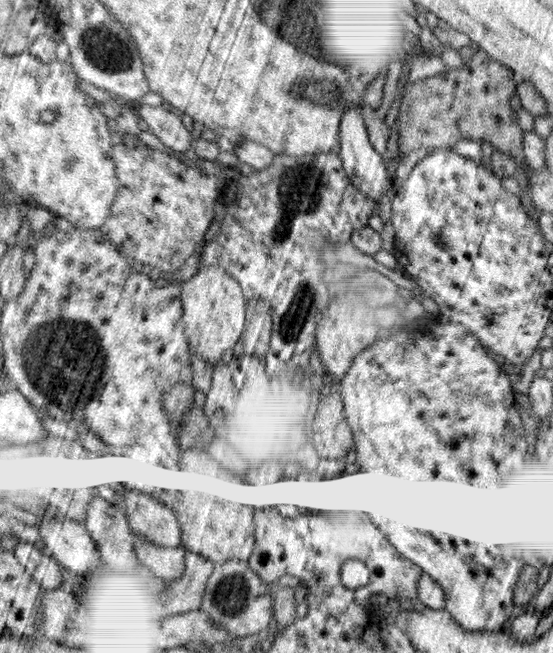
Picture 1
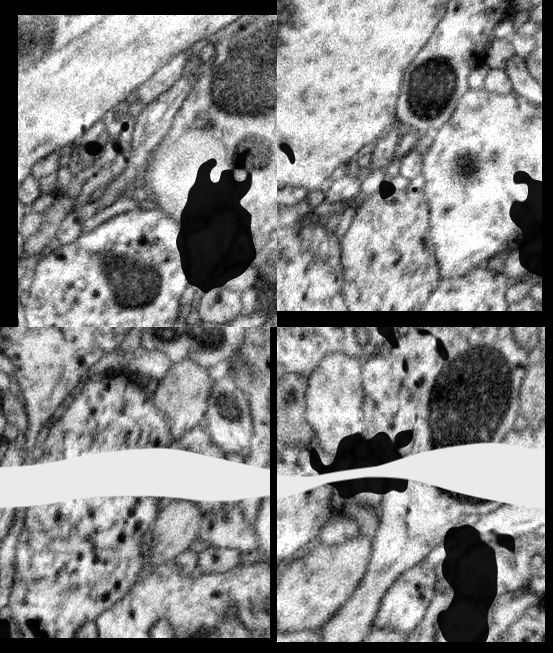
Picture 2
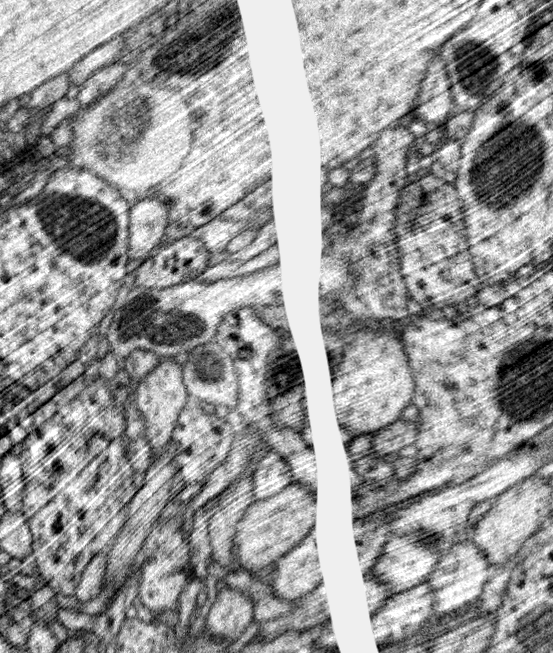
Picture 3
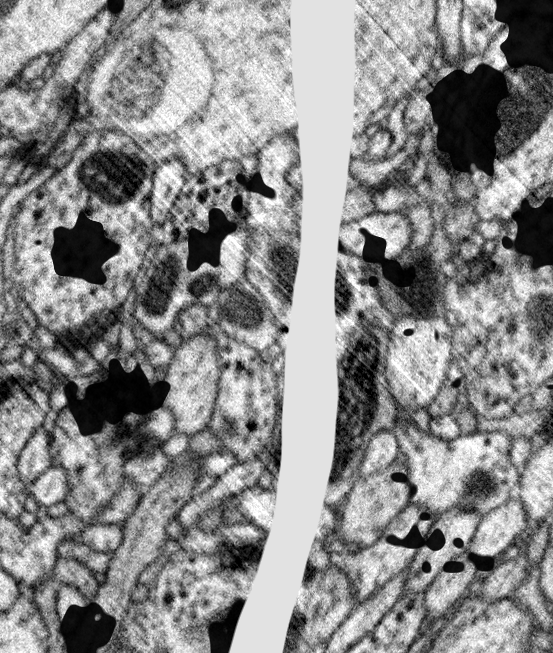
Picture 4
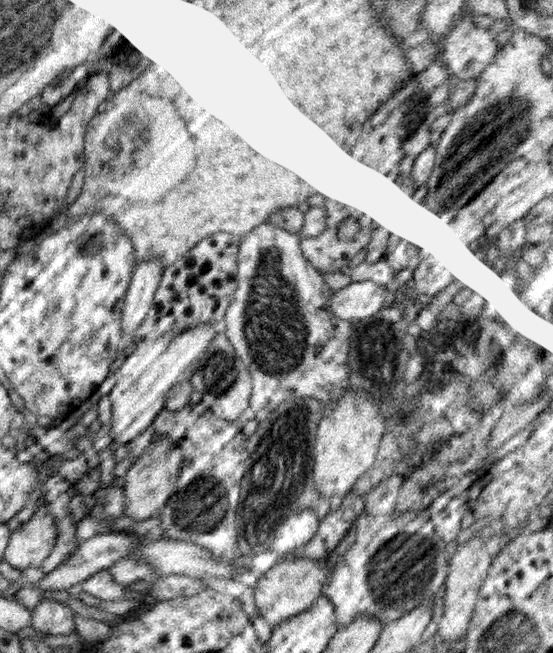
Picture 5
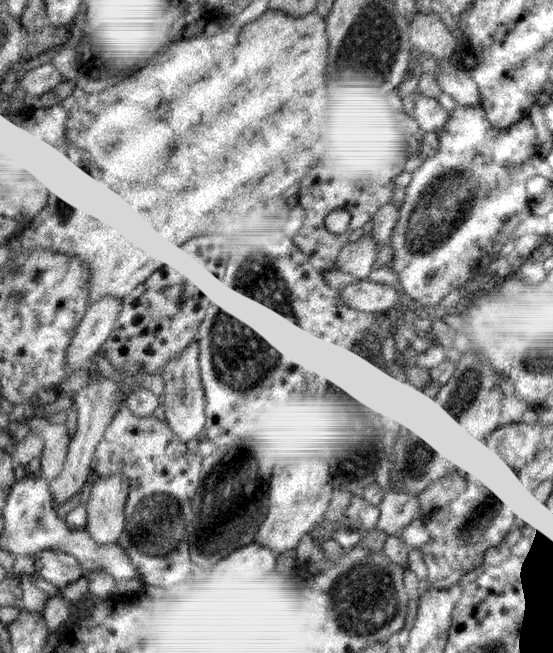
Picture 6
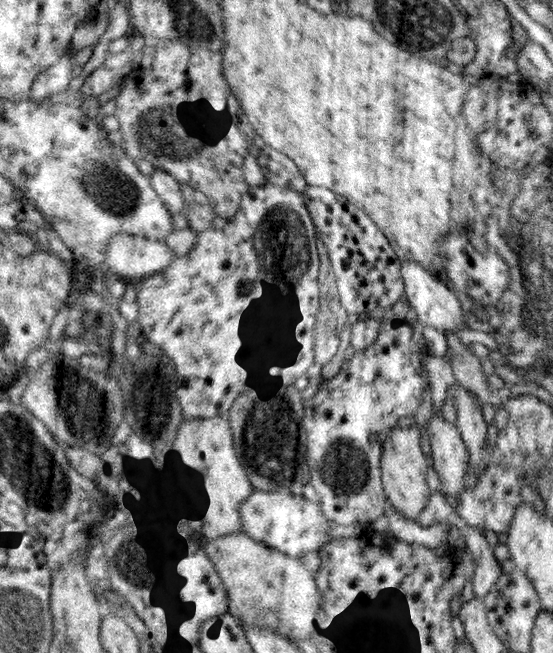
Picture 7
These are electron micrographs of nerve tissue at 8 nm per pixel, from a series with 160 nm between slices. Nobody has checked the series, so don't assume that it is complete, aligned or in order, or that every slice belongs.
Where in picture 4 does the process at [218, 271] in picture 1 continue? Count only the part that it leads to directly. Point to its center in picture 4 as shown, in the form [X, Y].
[418, 363]

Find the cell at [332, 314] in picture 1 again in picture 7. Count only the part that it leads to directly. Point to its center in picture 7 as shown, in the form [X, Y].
[403, 471]

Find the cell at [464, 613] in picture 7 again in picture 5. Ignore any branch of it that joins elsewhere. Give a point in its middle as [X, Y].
[50, 618]

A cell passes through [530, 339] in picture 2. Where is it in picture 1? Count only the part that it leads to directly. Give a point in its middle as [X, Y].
[9, 277]

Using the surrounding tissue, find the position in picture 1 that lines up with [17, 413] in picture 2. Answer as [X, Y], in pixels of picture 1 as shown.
[537, 364]

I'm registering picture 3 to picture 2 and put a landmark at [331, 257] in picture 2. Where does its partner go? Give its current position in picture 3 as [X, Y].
[368, 228]

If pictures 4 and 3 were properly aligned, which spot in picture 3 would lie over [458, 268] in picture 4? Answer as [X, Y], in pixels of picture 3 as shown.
[445, 326]

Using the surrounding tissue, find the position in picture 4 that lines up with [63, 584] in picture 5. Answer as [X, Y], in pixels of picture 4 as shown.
[113, 514]

